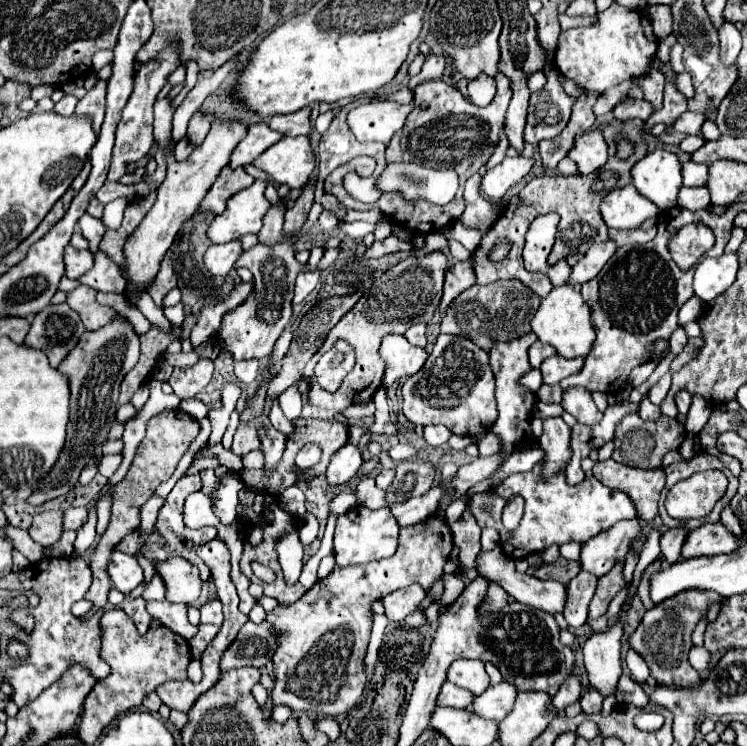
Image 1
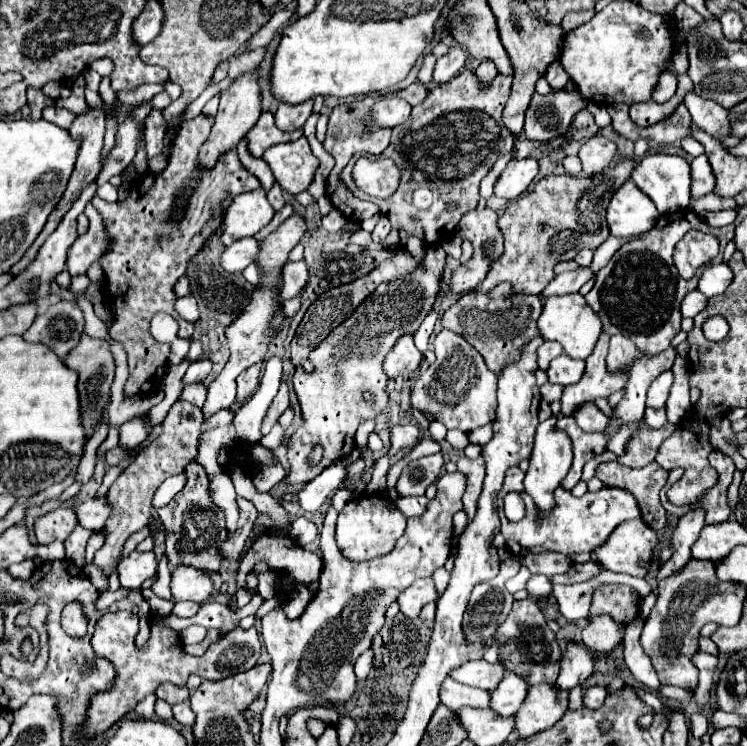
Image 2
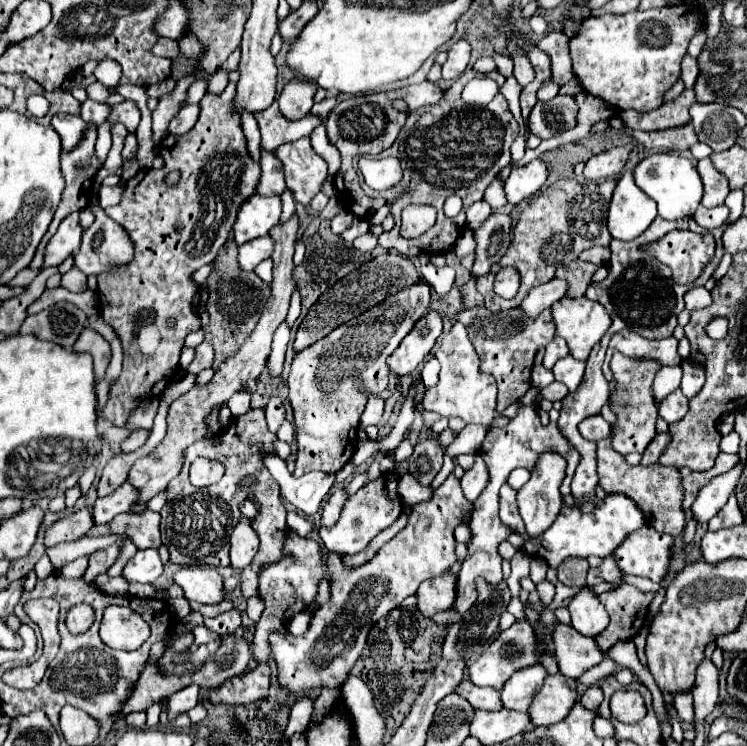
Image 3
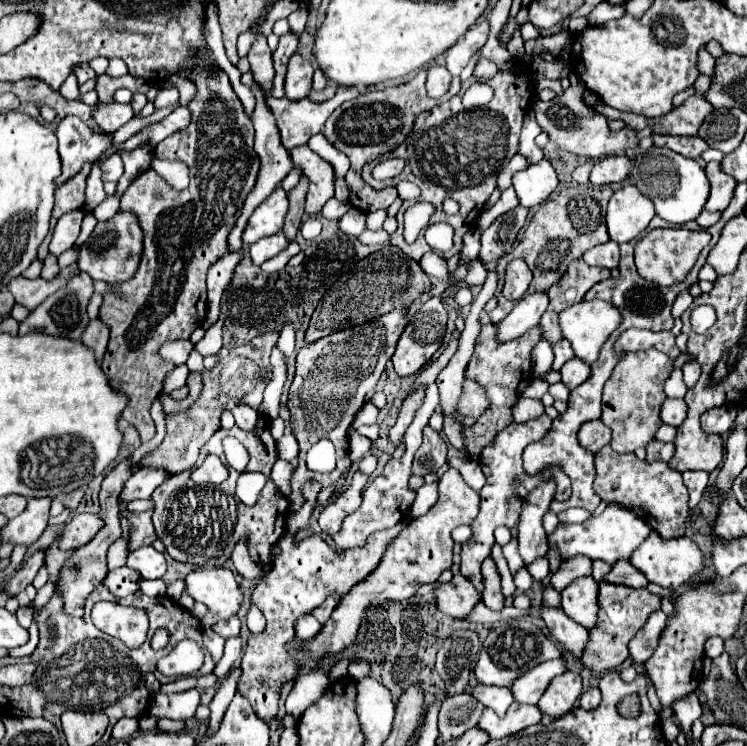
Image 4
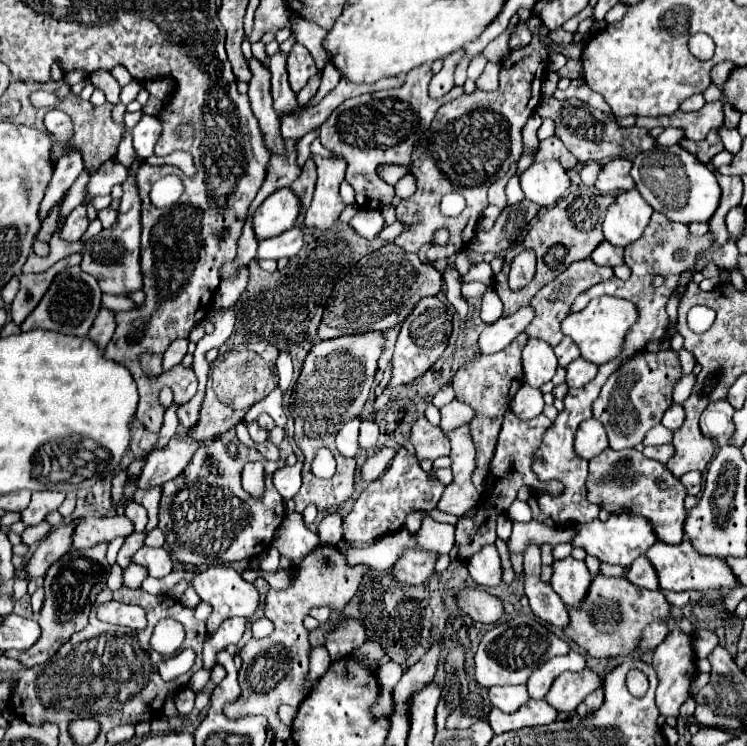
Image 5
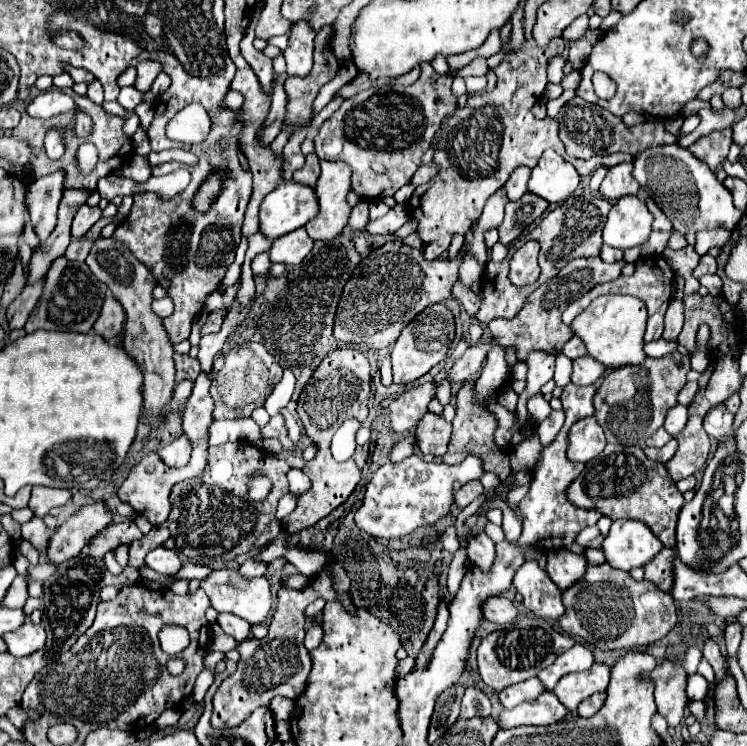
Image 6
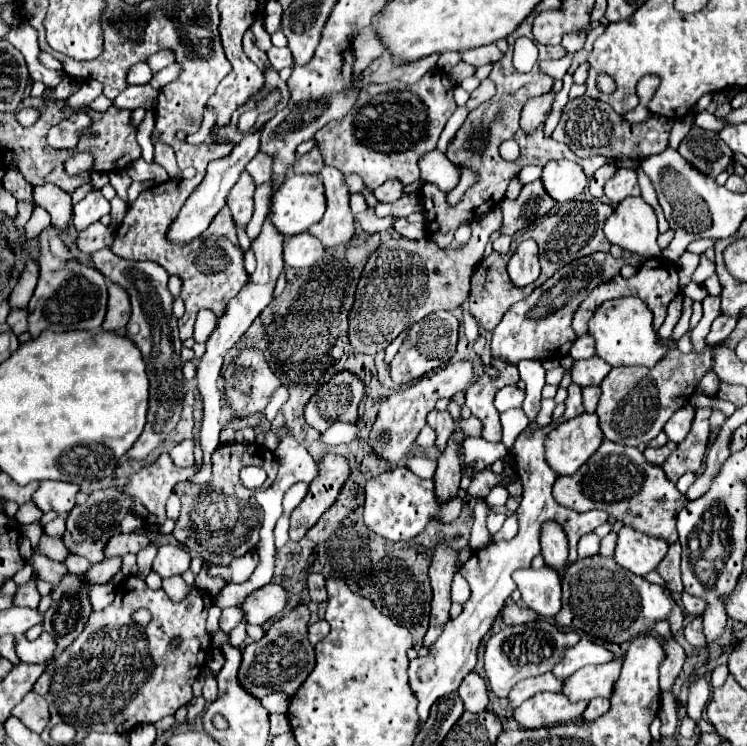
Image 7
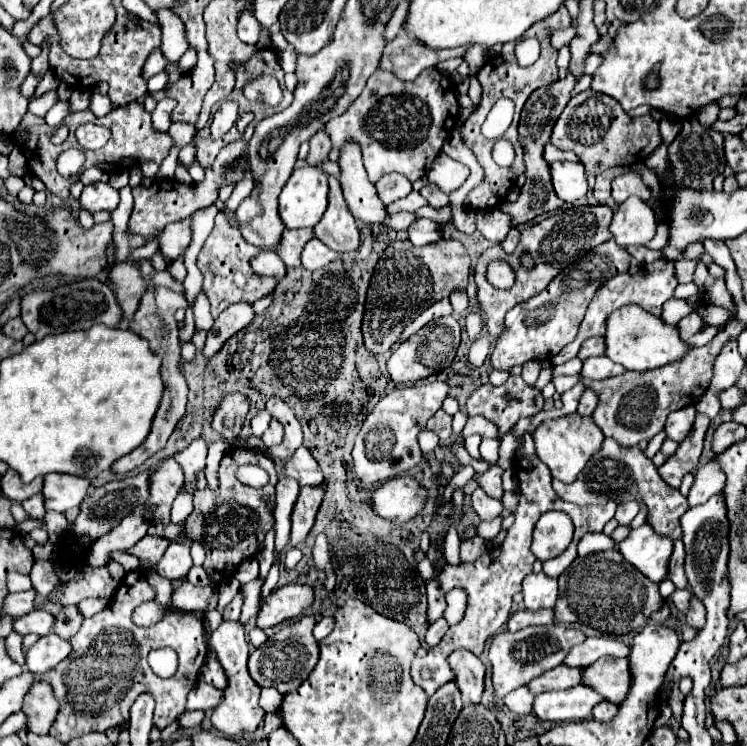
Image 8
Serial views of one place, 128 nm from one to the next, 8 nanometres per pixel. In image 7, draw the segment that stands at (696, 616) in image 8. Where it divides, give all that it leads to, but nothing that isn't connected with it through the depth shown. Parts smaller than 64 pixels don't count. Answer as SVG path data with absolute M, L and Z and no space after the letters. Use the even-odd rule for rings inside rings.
M694 618L688 626L684 626L684 638L688 640L688 644L692 644L696 648L706 648L706 636L704 636L702 618Z

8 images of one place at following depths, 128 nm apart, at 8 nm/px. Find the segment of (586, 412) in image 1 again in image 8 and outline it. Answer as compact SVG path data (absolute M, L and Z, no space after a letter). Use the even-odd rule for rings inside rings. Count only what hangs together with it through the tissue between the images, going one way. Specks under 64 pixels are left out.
M580 414L562 416L558 420L546 420L534 432L534 444L536 444L538 458L550 468L554 478L558 478L566 484L576 480L576 476L582 472L582 468L586 466L590 456L594 452L598 452L602 440L604 440L604 434L594 424L594 420L590 416L580 416Z

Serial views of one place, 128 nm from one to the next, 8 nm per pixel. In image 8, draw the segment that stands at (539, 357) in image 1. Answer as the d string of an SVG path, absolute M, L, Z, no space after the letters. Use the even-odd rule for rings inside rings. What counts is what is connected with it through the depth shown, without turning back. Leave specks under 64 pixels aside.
M588 338L586 342L582 342L580 346L580 352L578 352L578 358L580 360L586 360L590 356L602 356L606 350L606 344L604 344L604 338Z

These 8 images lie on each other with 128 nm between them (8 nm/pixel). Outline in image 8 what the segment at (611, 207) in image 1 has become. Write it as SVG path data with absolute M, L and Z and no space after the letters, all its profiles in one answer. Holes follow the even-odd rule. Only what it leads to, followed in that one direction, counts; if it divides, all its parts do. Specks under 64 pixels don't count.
M630 196L614 214L610 232L616 244L626 248L634 244L648 244L656 234L656 226L656 216L650 204L638 196Z

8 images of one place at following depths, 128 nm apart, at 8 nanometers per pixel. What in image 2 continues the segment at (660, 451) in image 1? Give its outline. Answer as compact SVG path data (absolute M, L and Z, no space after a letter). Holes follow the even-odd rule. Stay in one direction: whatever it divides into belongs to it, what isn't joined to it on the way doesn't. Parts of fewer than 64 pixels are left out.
M666 422L660 430L648 428L648 426L640 426L636 436L632 436L632 440L628 440L626 450L622 456L618 456L618 462L630 468L642 468L650 462L654 462L654 456L660 448L660 444L672 436L672 432L676 430L676 424Z

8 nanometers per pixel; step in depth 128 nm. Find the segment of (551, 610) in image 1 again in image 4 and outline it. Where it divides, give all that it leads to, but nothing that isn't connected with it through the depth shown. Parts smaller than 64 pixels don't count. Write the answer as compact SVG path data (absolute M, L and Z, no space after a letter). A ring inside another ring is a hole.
M542 556L540 560L534 560L532 564L528 564L526 568L528 568L528 572L534 580L542 580L542 578L548 576L548 558Z

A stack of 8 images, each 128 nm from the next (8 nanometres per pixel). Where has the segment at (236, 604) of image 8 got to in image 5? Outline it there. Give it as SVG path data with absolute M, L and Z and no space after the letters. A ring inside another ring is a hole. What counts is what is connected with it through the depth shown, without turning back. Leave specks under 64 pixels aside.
M228 618L220 624L220 628L208 636L204 644L204 666L212 668L216 660L216 652L226 648L228 644L240 642L246 628L246 618ZM208 682L208 684L206 684L206 688L204 688L204 692L196 696L194 705L196 709L203 710L208 706L210 701L210 692L214 690L214 686L216 686L214 682Z

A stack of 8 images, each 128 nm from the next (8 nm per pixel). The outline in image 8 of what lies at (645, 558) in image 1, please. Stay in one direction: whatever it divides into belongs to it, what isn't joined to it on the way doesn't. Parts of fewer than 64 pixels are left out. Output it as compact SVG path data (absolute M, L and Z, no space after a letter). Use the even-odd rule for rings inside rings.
M564 512L542 514L534 528L532 554L542 562L556 558L568 548L568 544L572 542L572 534L572 520Z

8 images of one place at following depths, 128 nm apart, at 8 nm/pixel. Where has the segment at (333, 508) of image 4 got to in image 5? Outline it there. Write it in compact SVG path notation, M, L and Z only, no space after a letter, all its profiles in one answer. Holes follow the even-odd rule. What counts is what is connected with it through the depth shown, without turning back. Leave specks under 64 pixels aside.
M383 448L374 456L368 458L360 468L362 479L367 482L378 479L395 455L396 451L392 448ZM330 512L322 518L322 522L318 524L318 538L321 544L327 546L336 546L342 539L342 514L340 512Z

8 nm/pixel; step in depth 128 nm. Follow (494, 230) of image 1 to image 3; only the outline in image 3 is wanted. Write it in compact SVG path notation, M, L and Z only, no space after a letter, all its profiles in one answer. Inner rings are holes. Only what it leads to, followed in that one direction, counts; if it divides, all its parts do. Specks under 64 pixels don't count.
M562 178L552 182L546 190L542 190L518 216L518 222L512 228L512 242L508 246L508 252L502 256L498 266L494 266L490 274L486 274L484 278L476 280L476 288L484 296L486 308L492 312L500 312L520 306L524 296L534 286L540 286L554 278L558 266L576 260L578 254L586 248L592 248L596 244L608 246L612 236L606 228L606 218L614 186L614 178L604 182L578 182L574 178ZM504 262L512 262L512 266L520 272L520 288L516 298L512 300L504 300L496 296L492 290L496 272L506 266Z

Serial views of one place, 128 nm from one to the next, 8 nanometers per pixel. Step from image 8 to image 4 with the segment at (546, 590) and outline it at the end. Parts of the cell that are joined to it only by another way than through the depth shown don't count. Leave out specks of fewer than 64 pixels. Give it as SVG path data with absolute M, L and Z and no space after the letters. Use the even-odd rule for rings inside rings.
M546 480L522 498L522 512L518 524L518 548L520 548L520 556L524 558L524 564L530 564L534 558L546 556L548 552L542 518L550 510L554 494L556 494L556 482ZM542 608L542 618L552 634L552 638L568 650L576 660L582 658L586 642L588 642L588 630L580 624L572 622L562 608Z

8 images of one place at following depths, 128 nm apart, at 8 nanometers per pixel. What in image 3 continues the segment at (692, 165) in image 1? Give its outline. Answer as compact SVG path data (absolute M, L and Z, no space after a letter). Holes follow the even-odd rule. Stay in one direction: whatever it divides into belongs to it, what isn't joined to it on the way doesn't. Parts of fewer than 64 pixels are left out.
M708 158L698 160L696 168L698 168L698 174L704 182L704 196L702 196L700 204L706 208L714 208L714 206L724 204L724 198L730 192L726 178L712 166L712 162Z

